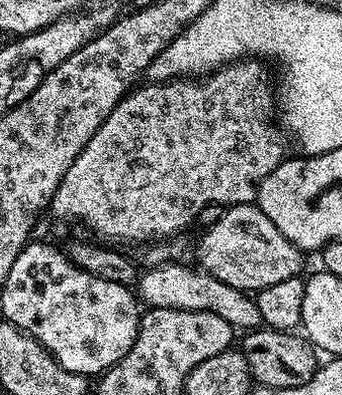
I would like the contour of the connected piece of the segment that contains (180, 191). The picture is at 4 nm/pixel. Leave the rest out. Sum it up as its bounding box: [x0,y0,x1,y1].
[51,59,287,243]

